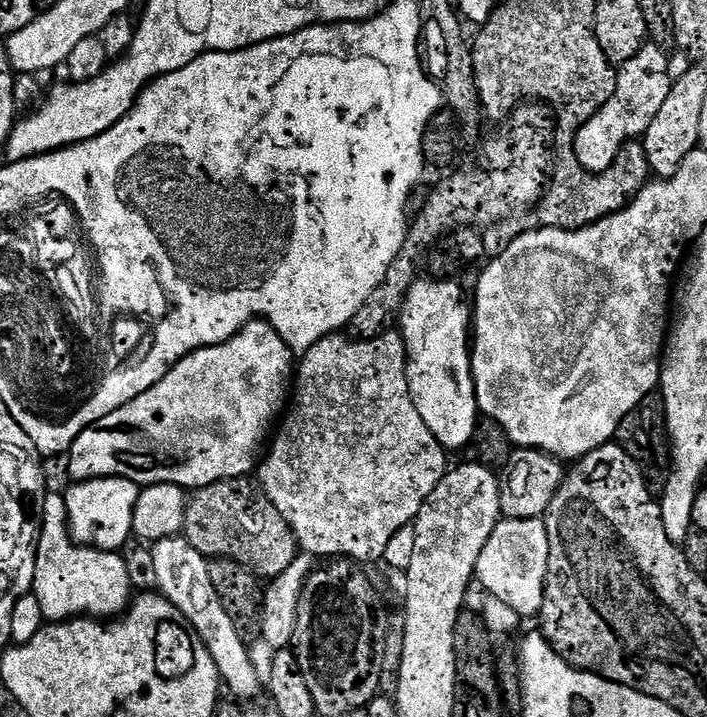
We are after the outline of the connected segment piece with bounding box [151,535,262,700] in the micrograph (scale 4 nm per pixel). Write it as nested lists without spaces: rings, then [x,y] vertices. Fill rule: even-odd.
[[[181,535],[155,541],[151,548],[157,591],[182,613],[189,627],[209,650],[227,691],[229,688],[234,694],[232,696],[240,700],[258,695],[260,690],[262,692],[262,678],[254,670],[247,643],[235,630],[234,622],[218,598],[210,579],[209,559]]]

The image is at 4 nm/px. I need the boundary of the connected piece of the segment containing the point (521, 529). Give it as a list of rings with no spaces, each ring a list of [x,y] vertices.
[[[501,519],[500,525],[490,534],[490,542],[478,558],[475,579],[489,596],[501,599],[520,617],[535,617],[544,601],[544,587],[548,581],[550,538],[543,519]]]

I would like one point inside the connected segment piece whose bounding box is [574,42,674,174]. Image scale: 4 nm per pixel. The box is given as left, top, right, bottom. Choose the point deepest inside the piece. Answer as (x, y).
(642, 85)

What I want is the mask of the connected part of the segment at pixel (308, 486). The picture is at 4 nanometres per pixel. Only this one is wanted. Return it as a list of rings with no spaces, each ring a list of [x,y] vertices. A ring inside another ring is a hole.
[[[399,331],[387,332],[373,340],[345,336],[344,334],[323,336],[317,344],[310,346],[308,352],[299,357],[298,367],[294,372],[294,391],[291,393],[290,403],[271,437],[272,449],[269,450],[265,460],[263,457],[262,463],[259,465],[258,483],[270,498],[270,502],[274,502],[278,514],[282,514],[282,518],[286,518],[297,545],[309,556],[313,558],[319,558],[319,556],[347,558],[353,562],[365,562],[364,560],[380,562],[383,561],[386,554],[386,546],[389,545],[390,538],[403,527],[411,525],[415,521],[422,506],[430,498],[430,494],[434,494],[438,482],[442,482],[444,475],[449,472],[449,453],[440,445],[438,438],[434,438],[434,434],[428,429],[426,422],[422,422],[422,414],[418,414],[418,410],[414,406],[408,385],[408,355],[404,339],[400,337]]]

